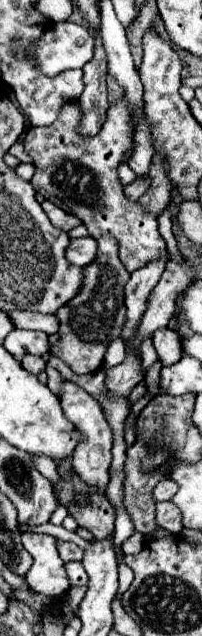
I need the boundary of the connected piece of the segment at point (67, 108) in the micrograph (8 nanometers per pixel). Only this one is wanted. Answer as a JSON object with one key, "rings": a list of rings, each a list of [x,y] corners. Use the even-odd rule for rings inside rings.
{"rings":[[[124,99],[108,109],[108,117],[96,137],[82,137],[78,133],[80,105],[66,103],[58,121],[48,127],[32,127],[24,139],[26,153],[40,169],[32,179],[36,189],[54,205],[82,219],[90,235],[96,239],[110,233],[120,243],[120,261],[128,273],[166,257],[166,243],[158,233],[158,219],[142,211],[140,203],[124,197],[124,187],[118,181],[118,165],[130,147],[130,123]]]}

